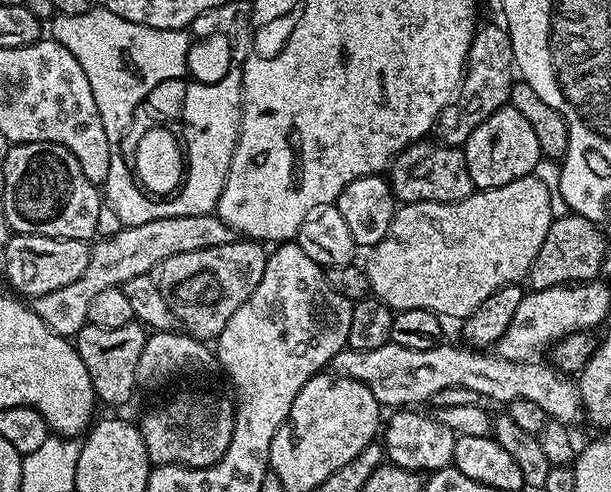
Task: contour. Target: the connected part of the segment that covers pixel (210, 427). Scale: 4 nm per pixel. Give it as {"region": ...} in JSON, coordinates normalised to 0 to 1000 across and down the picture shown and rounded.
{"region":[[[301,797],[257,829],[249,829],[231,854],[226,868],[242,933],[250,945],[295,943],[301,951],[340,951],[370,923],[376,890],[386,864],[386,829],[367,805],[347,797],[327,797],[313,805]]]}

